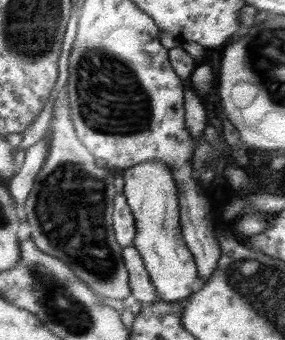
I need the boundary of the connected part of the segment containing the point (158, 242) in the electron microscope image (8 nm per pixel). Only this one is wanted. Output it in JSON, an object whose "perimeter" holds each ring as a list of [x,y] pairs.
{"perimeter":[[[163,161],[136,164],[123,172],[124,195],[134,216],[134,247],[155,286],[157,301],[180,303],[201,288],[195,259],[183,240],[180,225],[178,188],[172,170]]]}

